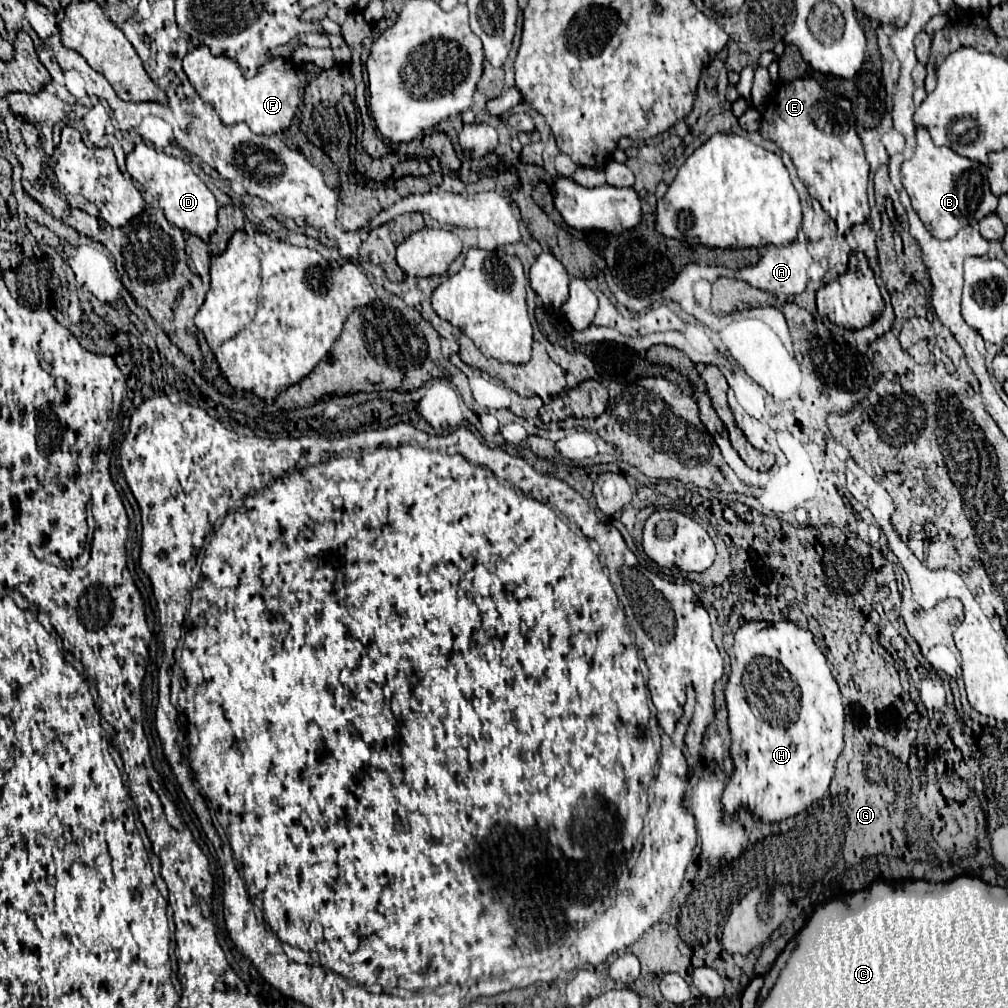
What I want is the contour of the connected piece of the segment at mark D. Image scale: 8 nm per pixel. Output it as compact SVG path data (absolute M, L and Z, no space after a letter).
M138 141L136 147L126 155L126 167L130 177L138 181L144 187L144 191L152 193L152 197L158 199L160 209L164 211L166 219L172 225L192 235L198 235L204 241L210 239L210 235L216 229L218 201L212 195L212 191L206 187L206 183L198 175L194 175L188 163L184 163L182 159L170 157L166 153L158 153L152 145Z

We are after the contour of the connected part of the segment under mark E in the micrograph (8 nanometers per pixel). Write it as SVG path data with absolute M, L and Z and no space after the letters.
M802 77L776 89L768 113L774 143L792 157L810 197L816 199L842 229L864 223L870 215L866 197L868 161L864 159L862 141L856 133L850 101L824 89L812 77Z

